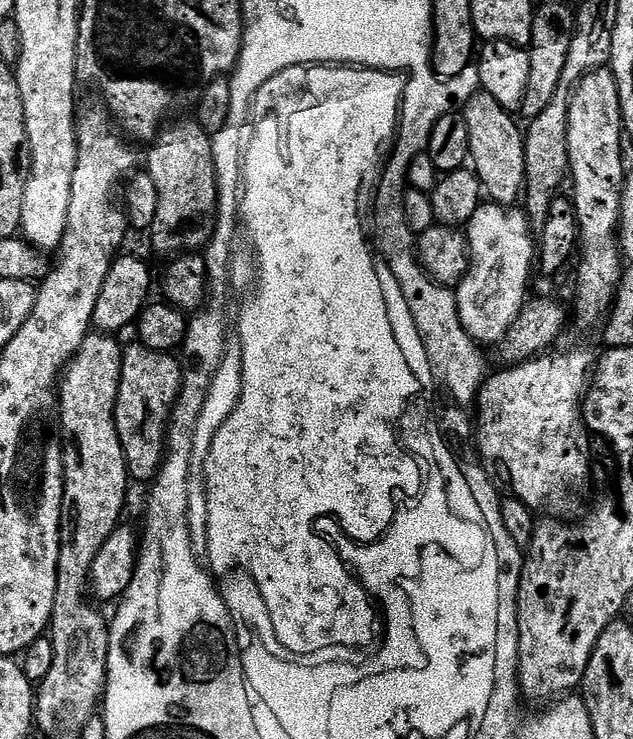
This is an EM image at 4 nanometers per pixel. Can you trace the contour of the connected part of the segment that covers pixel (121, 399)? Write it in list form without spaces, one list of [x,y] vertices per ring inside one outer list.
[[[133,342],[124,348],[120,389],[116,399],[116,425],[133,481],[152,482],[164,463],[168,423],[182,389],[182,364],[171,352],[150,350],[145,344]]]

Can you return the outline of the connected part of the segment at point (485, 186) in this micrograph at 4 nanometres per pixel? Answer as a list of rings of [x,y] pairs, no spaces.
[[[483,90],[463,105],[462,115],[466,130],[470,130],[468,155],[471,167],[480,179],[481,189],[491,203],[512,206],[525,195],[526,158],[524,157],[525,133],[516,125],[517,117],[494,102]]]

